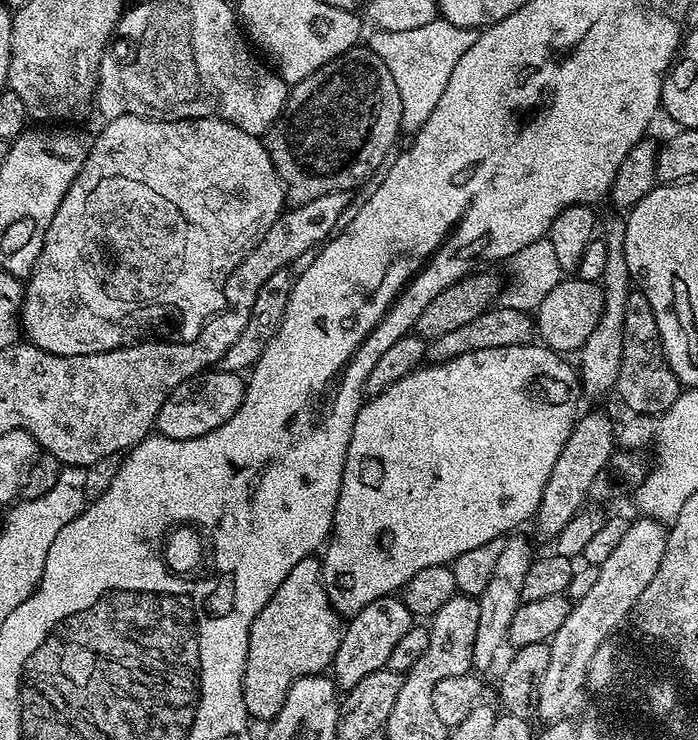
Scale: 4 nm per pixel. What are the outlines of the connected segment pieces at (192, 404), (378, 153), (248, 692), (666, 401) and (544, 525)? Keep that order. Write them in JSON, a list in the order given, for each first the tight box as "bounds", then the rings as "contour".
[{"bounds":[154,370,245,438],"contour":[[[209,370],[201,372],[198,376],[191,376],[158,410],[154,428],[161,436],[168,438],[198,438],[229,420],[238,410],[244,397],[245,381],[235,372],[221,372]]]},{"bounds":[262,46,402,206],"contour":[[[355,46],[291,85],[282,114],[262,139],[264,149],[270,154],[270,162],[274,162],[274,170],[284,184],[287,203],[295,206],[314,202],[314,198],[322,198],[331,192],[351,193],[359,189],[377,171],[375,168],[389,159],[388,151],[402,136],[401,122],[402,98],[394,77],[390,70],[386,70],[386,62],[366,46]]]},{"bounds":[244,555,341,722],"contour":[[[315,555],[301,556],[298,566],[294,566],[294,570],[286,574],[282,586],[278,586],[278,590],[274,590],[268,601],[260,605],[258,618],[254,618],[250,626],[248,657],[244,663],[244,701],[249,717],[253,721],[270,722],[276,717],[278,710],[282,710],[282,702],[286,702],[286,694],[298,678],[327,673],[340,645],[341,631],[341,617],[333,610],[324,589],[321,561]]]},{"bounds":[615,291,681,417],"contour":[[[629,291],[626,319],[622,322],[622,370],[618,370],[615,395],[620,395],[629,413],[657,417],[677,407],[681,391],[680,379],[674,370],[668,368],[664,357],[662,338],[658,334],[658,318],[654,318],[650,302],[643,292]]]},{"bounds":[534,412,618,542],"contour":[[[588,412],[577,419],[576,424],[572,427],[570,438],[566,438],[566,446],[562,446],[562,454],[558,454],[558,462],[554,462],[554,470],[550,470],[550,478],[546,482],[546,486],[542,490],[542,498],[540,505],[534,517],[534,525],[536,524],[536,532],[542,539],[548,542],[555,541],[558,534],[562,534],[562,526],[566,526],[566,522],[570,522],[570,518],[574,518],[574,514],[578,514],[581,508],[589,503],[590,486],[593,479],[597,477],[598,470],[606,467],[607,460],[618,448],[618,428],[612,420],[604,412]]]}]

